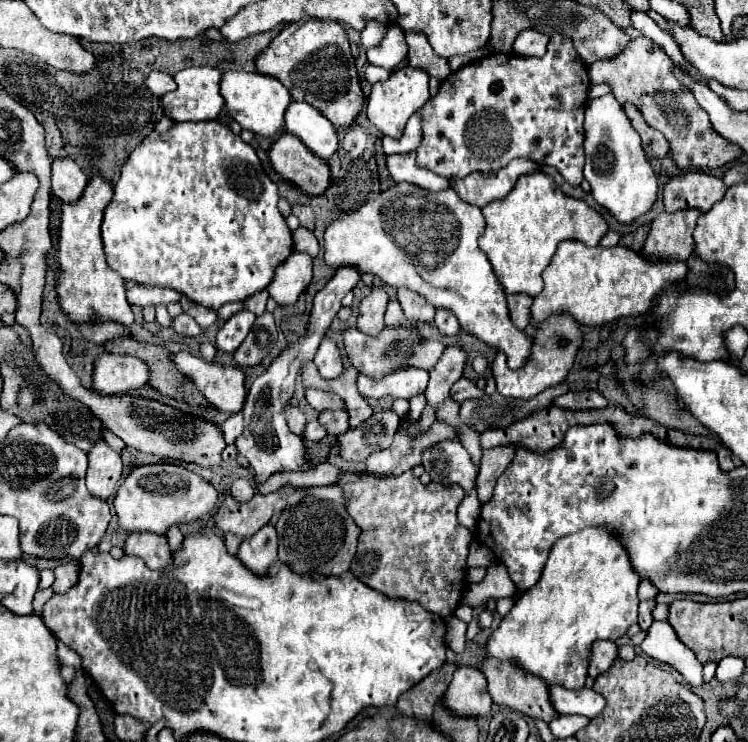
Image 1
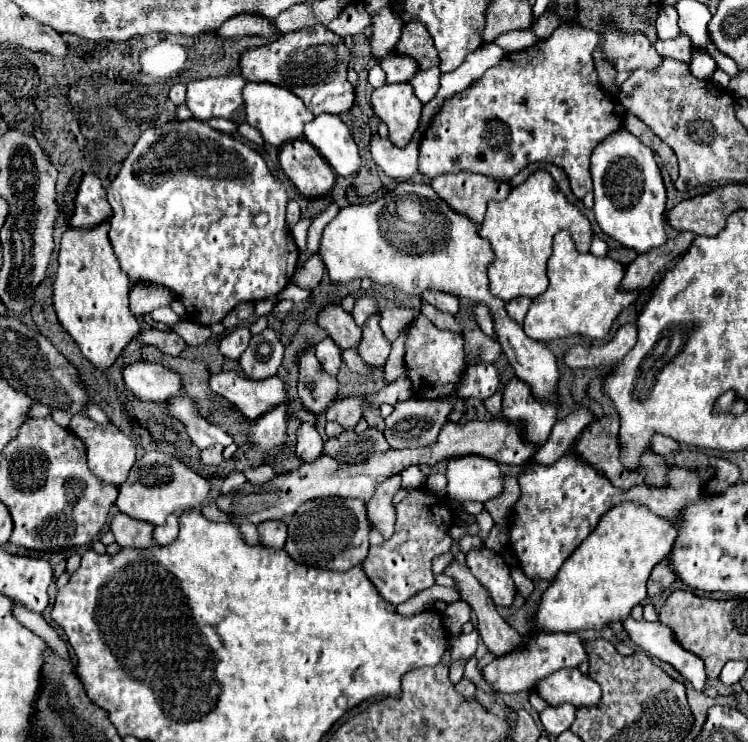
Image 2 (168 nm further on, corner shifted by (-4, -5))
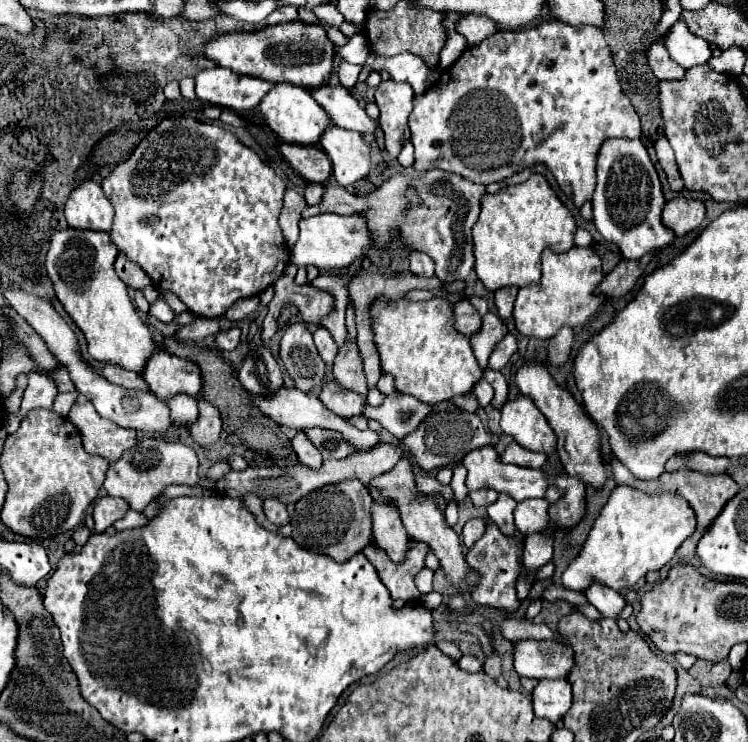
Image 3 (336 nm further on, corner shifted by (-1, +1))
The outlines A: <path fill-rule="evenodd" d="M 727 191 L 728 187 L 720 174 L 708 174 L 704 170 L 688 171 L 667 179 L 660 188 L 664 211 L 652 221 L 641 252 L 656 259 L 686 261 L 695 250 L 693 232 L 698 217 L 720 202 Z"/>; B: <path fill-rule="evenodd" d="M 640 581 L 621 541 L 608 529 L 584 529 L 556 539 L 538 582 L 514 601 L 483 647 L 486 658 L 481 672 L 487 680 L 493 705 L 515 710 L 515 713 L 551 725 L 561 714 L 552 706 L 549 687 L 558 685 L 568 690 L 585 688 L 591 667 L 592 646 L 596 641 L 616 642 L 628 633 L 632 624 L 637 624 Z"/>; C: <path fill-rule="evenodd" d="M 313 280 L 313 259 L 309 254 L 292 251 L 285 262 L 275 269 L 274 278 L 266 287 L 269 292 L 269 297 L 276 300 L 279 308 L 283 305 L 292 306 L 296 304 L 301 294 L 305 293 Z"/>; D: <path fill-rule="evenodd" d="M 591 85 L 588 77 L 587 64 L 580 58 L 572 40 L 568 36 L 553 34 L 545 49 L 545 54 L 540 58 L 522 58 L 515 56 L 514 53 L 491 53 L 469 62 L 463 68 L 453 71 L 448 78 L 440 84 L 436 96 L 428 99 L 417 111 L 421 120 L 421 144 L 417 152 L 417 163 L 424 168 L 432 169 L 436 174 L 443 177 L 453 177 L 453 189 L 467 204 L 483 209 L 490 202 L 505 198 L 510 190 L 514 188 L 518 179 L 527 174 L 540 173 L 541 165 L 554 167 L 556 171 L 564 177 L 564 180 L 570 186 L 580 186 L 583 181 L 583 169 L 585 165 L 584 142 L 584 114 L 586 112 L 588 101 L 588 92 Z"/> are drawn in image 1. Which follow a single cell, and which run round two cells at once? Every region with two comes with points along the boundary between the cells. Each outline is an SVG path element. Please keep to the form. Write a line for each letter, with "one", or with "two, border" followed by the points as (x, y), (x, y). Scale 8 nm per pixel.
A: two, border (664, 211), (694, 207), (701, 212)
B: two, border (486, 657), (493, 657), (499, 661), (508, 662), (522, 672), (539, 678), (548, 687)
C: one
D: two, border (540, 165), (527, 157), (514, 157), (506, 165), (492, 171), (453, 177)

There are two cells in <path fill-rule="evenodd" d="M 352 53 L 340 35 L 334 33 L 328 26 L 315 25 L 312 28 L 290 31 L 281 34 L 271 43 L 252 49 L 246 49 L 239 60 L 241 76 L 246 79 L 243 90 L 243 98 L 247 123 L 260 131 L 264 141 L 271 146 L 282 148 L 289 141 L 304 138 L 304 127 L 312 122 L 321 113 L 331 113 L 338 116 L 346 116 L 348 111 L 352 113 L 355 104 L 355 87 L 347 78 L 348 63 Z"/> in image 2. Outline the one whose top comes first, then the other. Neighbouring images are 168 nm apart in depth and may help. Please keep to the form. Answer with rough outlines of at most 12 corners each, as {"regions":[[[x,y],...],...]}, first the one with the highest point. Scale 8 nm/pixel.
{"regions":[[[318,24],[246,49],[246,82],[297,95],[314,116],[352,113],[351,56]],[[247,82],[247,123],[282,148],[315,118],[288,89]]]}

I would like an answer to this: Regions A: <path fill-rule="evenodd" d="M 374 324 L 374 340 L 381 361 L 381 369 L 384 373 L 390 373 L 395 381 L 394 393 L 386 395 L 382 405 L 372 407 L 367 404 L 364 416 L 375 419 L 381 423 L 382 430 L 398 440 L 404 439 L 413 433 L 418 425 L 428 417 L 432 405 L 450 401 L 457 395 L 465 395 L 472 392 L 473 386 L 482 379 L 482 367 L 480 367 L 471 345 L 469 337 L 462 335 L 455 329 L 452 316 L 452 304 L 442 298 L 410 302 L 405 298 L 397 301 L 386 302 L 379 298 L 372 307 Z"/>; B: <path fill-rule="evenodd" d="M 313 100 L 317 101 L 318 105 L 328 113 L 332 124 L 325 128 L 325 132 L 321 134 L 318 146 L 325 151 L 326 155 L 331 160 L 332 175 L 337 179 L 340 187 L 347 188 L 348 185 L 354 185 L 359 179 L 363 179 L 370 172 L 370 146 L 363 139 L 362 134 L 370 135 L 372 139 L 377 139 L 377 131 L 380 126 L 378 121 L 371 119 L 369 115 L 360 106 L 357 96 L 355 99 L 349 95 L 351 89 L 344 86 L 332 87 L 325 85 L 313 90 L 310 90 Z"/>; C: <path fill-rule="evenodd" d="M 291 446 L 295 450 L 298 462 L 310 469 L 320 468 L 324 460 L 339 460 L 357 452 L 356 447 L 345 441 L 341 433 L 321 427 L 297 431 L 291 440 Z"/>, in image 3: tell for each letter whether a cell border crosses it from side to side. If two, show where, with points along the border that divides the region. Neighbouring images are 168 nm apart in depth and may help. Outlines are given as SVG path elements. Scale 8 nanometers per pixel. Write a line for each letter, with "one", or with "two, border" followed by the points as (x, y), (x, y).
A: two, border (396, 391), (414, 396), (431, 406)
B: two, border (332, 124), (357, 130), (361, 134)
C: two, border (304, 430), (305, 435), (324, 459)

